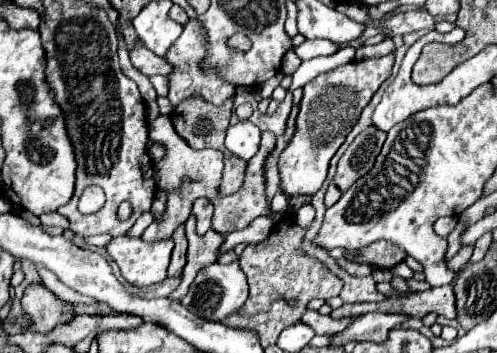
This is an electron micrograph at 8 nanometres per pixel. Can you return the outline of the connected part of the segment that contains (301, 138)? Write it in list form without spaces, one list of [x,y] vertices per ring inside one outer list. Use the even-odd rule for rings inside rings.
[[[382,56],[372,60],[354,60],[350,64],[338,66],[330,72],[318,74],[304,86],[304,96],[300,102],[300,114],[296,120],[296,132],[290,140],[288,148],[280,156],[280,188],[288,196],[308,194],[312,196],[324,184],[328,174],[330,158],[346,140],[352,126],[358,122],[360,112],[370,102],[380,84],[390,76],[394,64],[394,56]],[[338,112],[338,114],[336,114]]]

